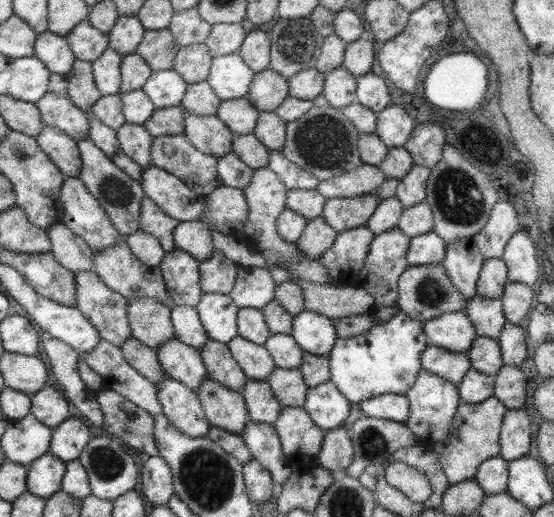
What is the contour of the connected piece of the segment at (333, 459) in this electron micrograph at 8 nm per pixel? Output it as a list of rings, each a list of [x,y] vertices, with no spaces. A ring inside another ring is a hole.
[[[337,427],[326,432],[318,463],[333,474],[345,473],[349,475],[347,468],[351,468],[351,456],[355,460],[355,440],[351,440],[353,442],[353,450],[351,450],[347,431],[345,428]]]

